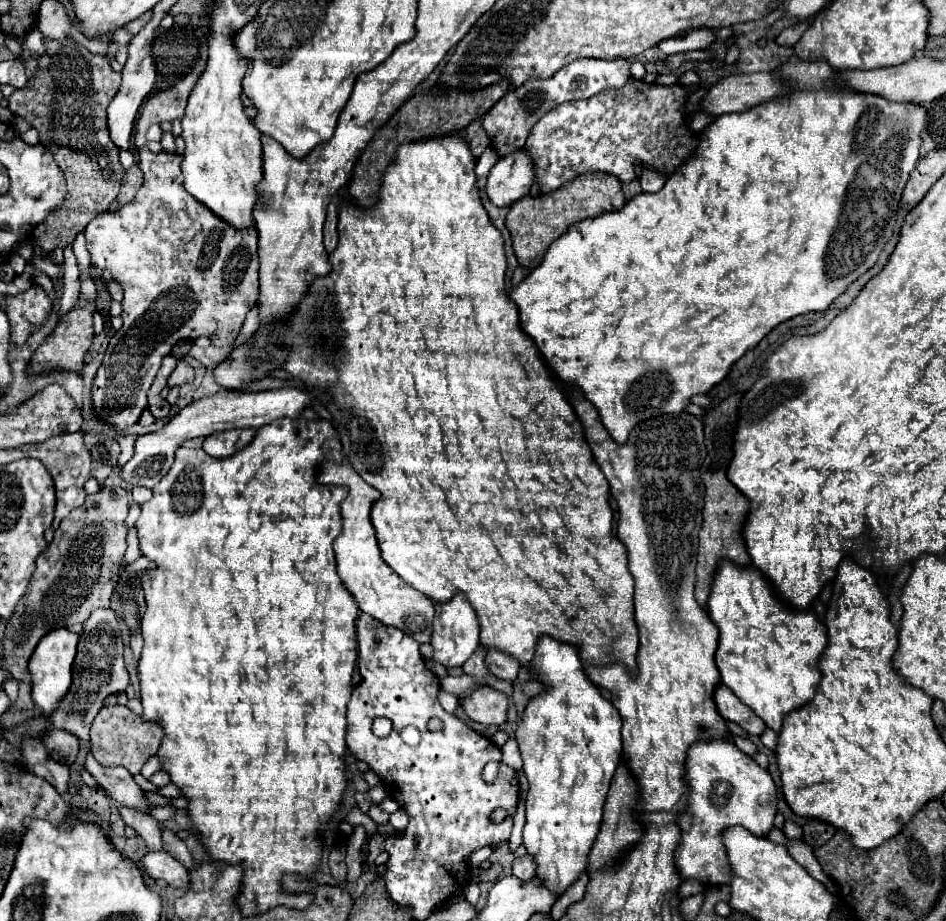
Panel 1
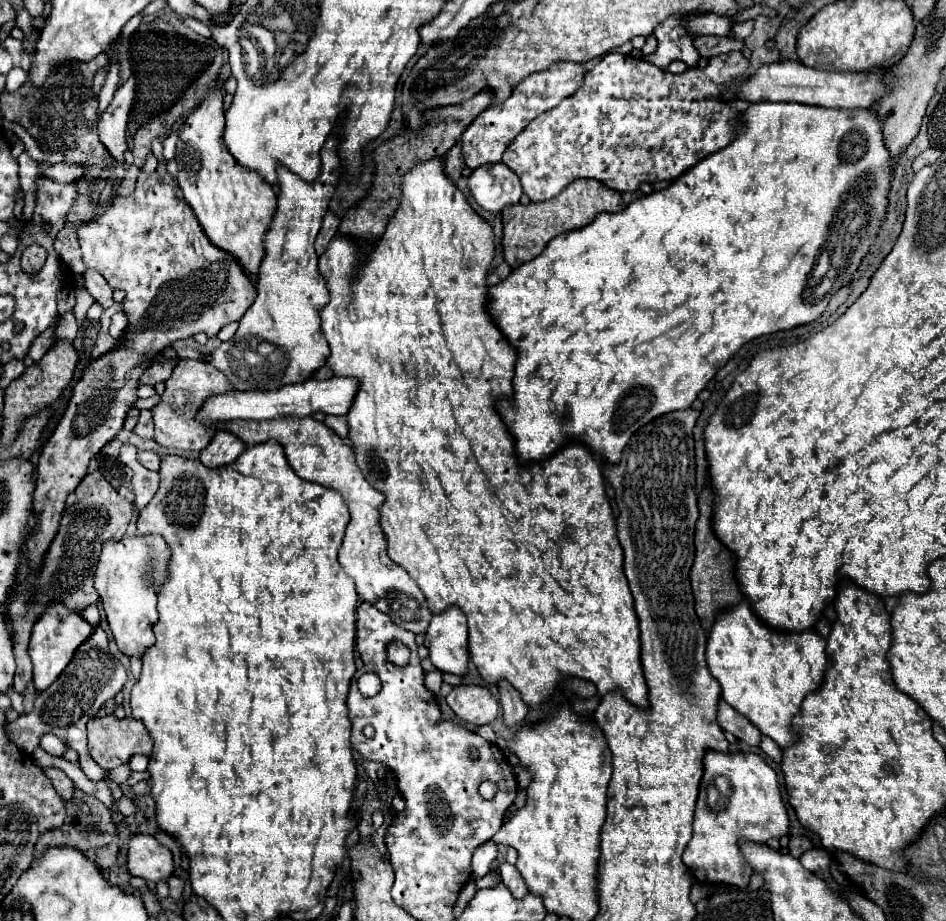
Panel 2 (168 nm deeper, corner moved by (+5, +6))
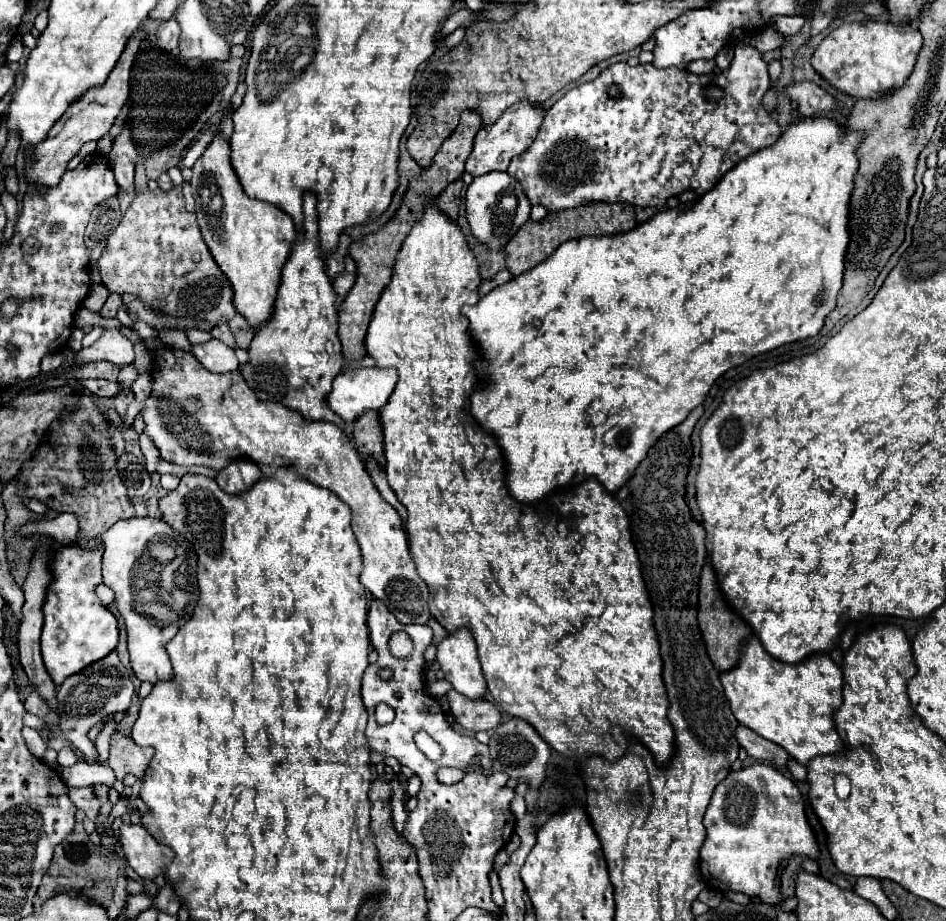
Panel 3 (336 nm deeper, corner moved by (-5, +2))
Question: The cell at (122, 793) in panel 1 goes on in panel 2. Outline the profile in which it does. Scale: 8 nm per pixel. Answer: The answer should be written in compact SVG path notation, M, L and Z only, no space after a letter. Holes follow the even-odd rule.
M98 625L94 627L94 633L76 649L72 661L62 671L62 675L36 697L32 713L20 715L16 721L4 723L4 729L10 741L28 755L38 747L40 737L46 733L46 729L52 731L80 755L80 769L86 773L86 777L90 777L92 781L104 781L108 779L110 771L102 769L86 749L86 721L92 719L108 699L112 699L118 691L122 691L124 683L126 683L126 669L116 657L112 657L108 649L108 637L104 629Z

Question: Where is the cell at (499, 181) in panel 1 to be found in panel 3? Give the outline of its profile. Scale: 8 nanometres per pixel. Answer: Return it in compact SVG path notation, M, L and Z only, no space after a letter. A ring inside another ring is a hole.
M504 171L486 173L482 177L474 177L474 181L466 191L466 219L476 241L486 245L488 251L500 251L518 233L518 229L530 219L530 201L526 201L524 189L522 185L518 185L518 179L510 177ZM506 197L516 199L516 207L512 211L502 205Z

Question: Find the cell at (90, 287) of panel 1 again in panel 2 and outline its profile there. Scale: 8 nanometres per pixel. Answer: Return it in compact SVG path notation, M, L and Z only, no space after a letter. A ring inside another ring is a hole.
M71 310L64 313L61 315L61 318L64 319L59 320L59 327L56 329L57 339L68 339L69 341L73 342L79 329L74 311Z

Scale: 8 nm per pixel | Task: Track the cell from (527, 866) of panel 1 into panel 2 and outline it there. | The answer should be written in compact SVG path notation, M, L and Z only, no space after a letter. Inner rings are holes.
M505 862L504 865L500 865L500 877L504 881L504 885L508 885L508 889L512 891L514 897L524 897L528 893L528 887L526 887L526 881L522 879L520 871L510 865L510 863Z

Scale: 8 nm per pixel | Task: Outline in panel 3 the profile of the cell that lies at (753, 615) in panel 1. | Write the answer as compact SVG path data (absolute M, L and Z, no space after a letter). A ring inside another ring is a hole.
M750 637L740 655L738 667L720 675L726 699L740 725L784 747L800 765L818 755L842 751L844 741L832 717L842 703L842 669L828 655L814 655L802 663L786 665L770 657L758 637Z

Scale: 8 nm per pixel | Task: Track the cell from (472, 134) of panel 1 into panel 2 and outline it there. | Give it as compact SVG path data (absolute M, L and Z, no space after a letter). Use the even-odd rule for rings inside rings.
M461 142L455 144L448 153L446 153L444 159L446 159L446 173L450 175L452 181L458 181L460 175L462 175L462 171L464 171L464 167L466 167L466 163L464 163L464 159L462 159Z

